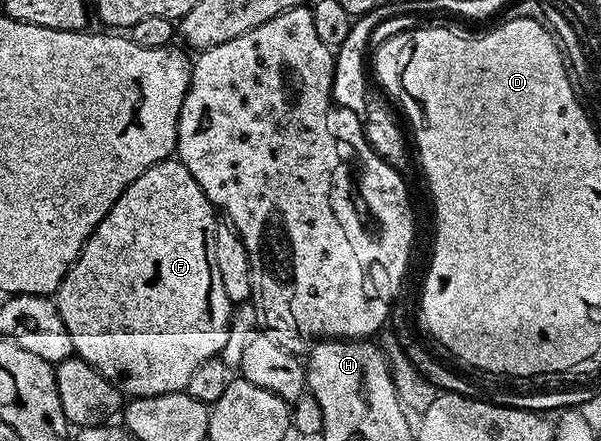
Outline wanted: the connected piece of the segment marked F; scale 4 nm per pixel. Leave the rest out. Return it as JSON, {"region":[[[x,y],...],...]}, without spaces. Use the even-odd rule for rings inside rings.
{"region":[[[160,161],[119,195],[57,288],[57,310],[71,335],[76,356],[98,369],[122,394],[134,398],[182,392],[199,363],[218,356],[227,343],[234,306],[227,299],[215,263],[216,216],[203,187],[195,183],[195,175],[181,161]]]}

